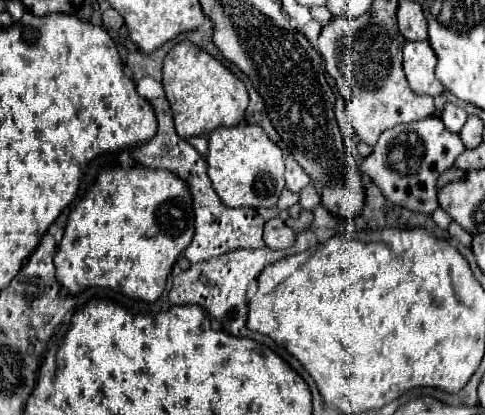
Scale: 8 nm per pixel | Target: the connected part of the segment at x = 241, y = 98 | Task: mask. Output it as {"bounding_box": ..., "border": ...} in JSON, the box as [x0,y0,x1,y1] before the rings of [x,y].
{"bounding_box":[162,40,248,138],"border":[[[184,40],[176,44],[164,58],[162,74],[166,100],[170,102],[174,114],[176,132],[182,138],[210,134],[218,126],[230,128],[234,124],[240,124],[244,118],[244,112],[248,108],[248,92],[244,82],[194,42]]]}

